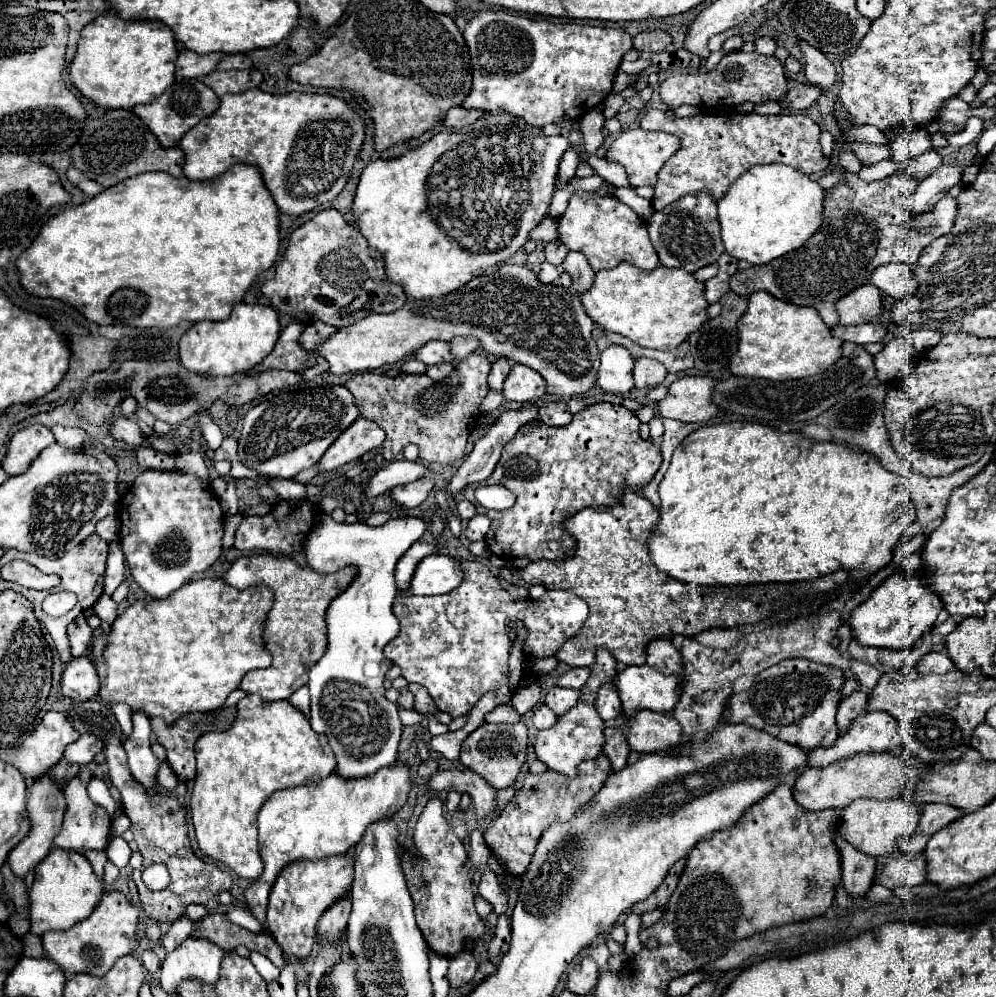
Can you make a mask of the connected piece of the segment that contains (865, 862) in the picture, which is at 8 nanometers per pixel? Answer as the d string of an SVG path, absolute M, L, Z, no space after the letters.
M837 837L835 843L841 851L841 865L843 865L843 885L851 895L865 895L869 887L873 885L877 859L871 855L865 855L851 847L845 839Z

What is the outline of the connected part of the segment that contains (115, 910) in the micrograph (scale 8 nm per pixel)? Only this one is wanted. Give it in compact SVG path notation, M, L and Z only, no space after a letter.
M103 891L93 915L67 931L47 931L41 937L43 951L63 969L65 977L73 977L77 973L103 975L121 955L127 955L137 947L137 917L139 911L121 891Z

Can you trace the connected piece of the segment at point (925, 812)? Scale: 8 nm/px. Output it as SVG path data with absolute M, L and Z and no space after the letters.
M941 803L923 805L923 809L921 809L921 821L919 821L915 833L921 833L921 835L925 835L929 839L935 831L939 831L945 825L949 825L951 821L959 819L959 815L963 815L959 811L959 807L947 807L945 803L943 805Z

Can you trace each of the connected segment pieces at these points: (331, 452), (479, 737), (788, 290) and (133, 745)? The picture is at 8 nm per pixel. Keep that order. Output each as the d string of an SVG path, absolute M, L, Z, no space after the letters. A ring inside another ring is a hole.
M365 417L355 419L355 423L351 423L351 427L347 427L347 431L343 431L343 435L339 435L339 439L335 439L335 443L321 457L321 471L333 471L359 459L363 453L377 449L383 439L385 431L377 423Z
M523 719L515 725L491 725L491 723L483 723L479 729L475 729L461 747L461 755L459 761L469 767L475 769L475 773L479 773L481 777L485 777L495 789L503 789L515 783L519 767L523 765L527 755L527 725L523 723Z
M843 169L843 183L835 185L825 195L821 229L807 239L803 247L771 261L769 265L737 271L731 277L731 289L741 297L749 297L755 291L767 291L781 301L813 307L823 301L835 303L853 289L869 283L869 275L879 265L913 265L931 241L951 231L957 215L957 201L953 197L945 197L931 211L915 215L911 221L907 207L911 205L911 195L915 195L917 185L919 181L909 177L905 171L867 183L857 173ZM927 223L935 223L937 229L933 233L919 235L915 229Z
M133 713L133 735L123 743L123 747L135 779L153 789L159 761L151 753L151 725L145 713Z

